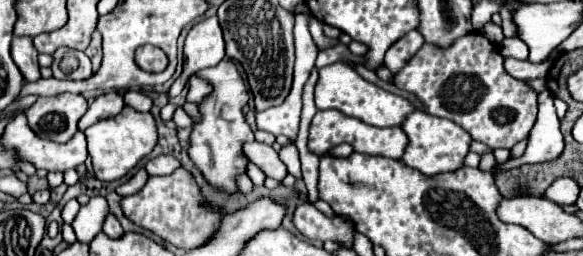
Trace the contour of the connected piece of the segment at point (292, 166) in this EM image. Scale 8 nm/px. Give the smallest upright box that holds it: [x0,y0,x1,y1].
[279,144,301,180]

